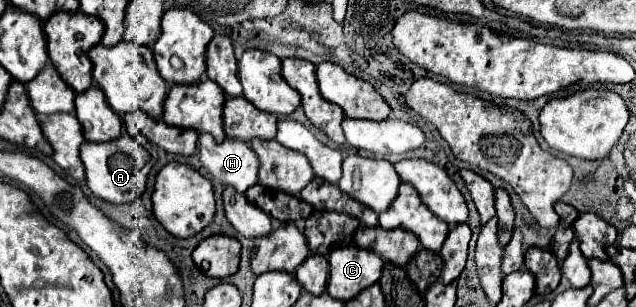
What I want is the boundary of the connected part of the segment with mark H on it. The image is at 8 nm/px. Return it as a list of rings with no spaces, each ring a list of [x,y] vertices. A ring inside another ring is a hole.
[[[206,133],[200,135],[198,139],[198,155],[202,165],[208,169],[208,173],[220,181],[222,185],[234,187],[238,193],[244,193],[252,185],[258,183],[258,155],[254,155],[254,149],[248,143],[236,141],[236,139],[224,139],[222,143],[214,143],[214,139]]]

